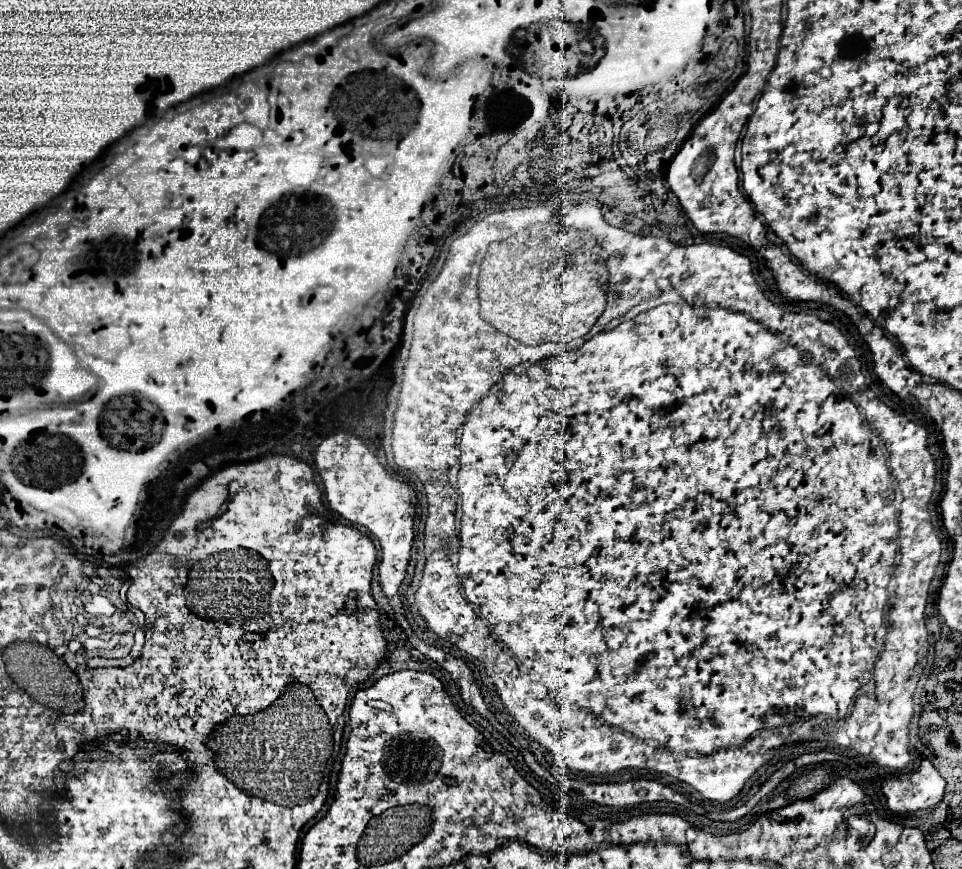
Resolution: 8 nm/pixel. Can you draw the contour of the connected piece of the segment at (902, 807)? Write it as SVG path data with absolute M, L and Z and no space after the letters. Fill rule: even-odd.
M922 760L920 770L898 779L887 778L882 791L892 812L916 812L938 804L944 796L944 778L930 760Z

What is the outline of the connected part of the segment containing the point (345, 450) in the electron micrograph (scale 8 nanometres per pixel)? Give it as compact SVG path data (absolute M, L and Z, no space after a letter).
M340 432L340 434L328 436L316 448L314 458L316 458L316 468L322 478L326 500L328 500L330 508L334 512L338 512L340 516L344 516L354 526L362 526L370 534L376 536L380 550L382 550L380 566L378 566L380 586L396 612L396 622L406 630L412 646L436 662L436 648L428 646L426 642L422 642L420 638L414 636L414 632L410 630L410 624L404 616L404 608L402 608L402 602L398 596L398 588L406 578L406 568L410 562L412 540L414 540L414 528L412 528L412 524L414 524L412 522L414 520L414 500L412 500L414 492L412 492L412 488L408 484L396 480L394 476L390 476L384 470L384 466L378 462L378 458L368 450L368 446L364 446L364 442L360 438L356 438L354 434Z

